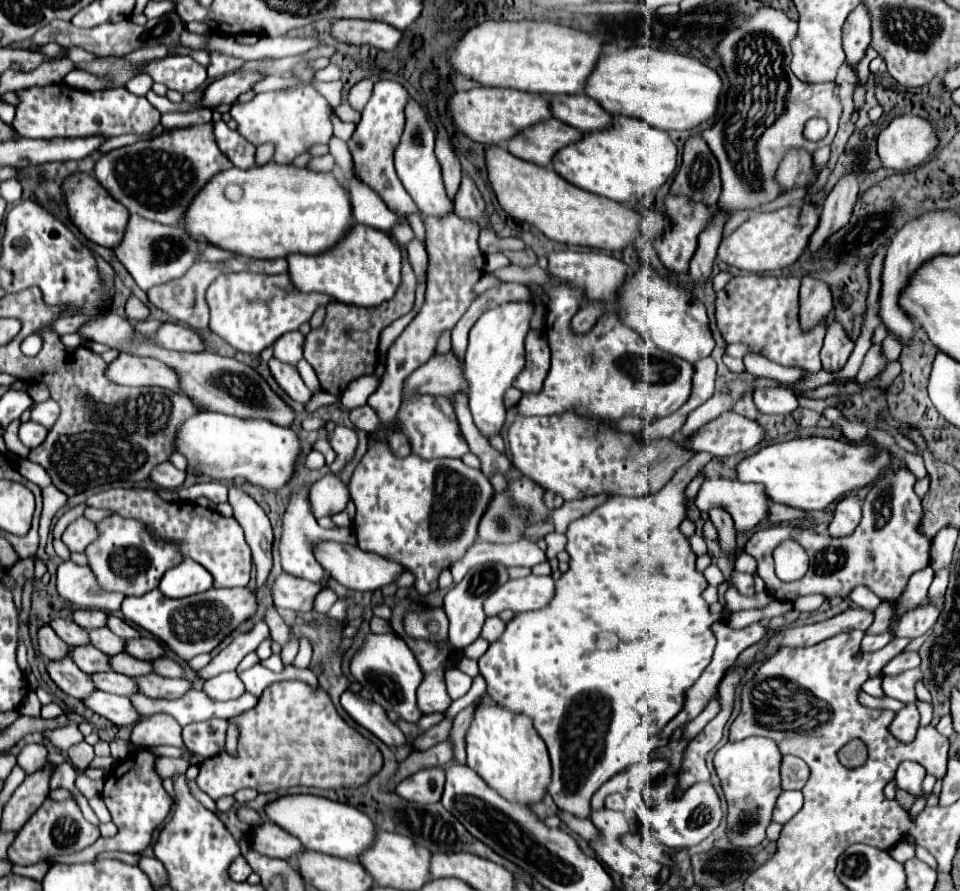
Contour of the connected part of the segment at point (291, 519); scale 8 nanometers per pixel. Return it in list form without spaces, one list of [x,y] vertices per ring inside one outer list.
[[[299,488],[297,492],[291,494],[291,500],[287,504],[285,516],[283,516],[283,536],[281,536],[281,544],[279,544],[279,552],[281,552],[281,564],[283,570],[291,576],[299,576],[299,578],[307,578],[311,582],[321,582],[323,580],[323,568],[321,564],[315,560],[313,556],[313,544],[319,540],[335,540],[335,542],[349,542],[355,544],[355,534],[351,528],[347,530],[325,530],[317,524],[315,516],[311,516],[311,506],[307,500],[307,492],[309,488]]]

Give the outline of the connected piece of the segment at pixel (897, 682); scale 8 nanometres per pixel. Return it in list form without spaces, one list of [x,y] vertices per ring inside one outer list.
[[[907,670],[895,676],[883,676],[883,692],[885,696],[891,696],[901,702],[913,702],[913,688],[915,682],[921,678],[919,670]]]

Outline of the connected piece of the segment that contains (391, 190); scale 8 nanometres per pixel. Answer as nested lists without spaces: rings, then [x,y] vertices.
[[[377,80],[373,86],[373,94],[371,94],[367,106],[363,108],[361,122],[357,124],[353,136],[349,138],[347,144],[349,144],[351,156],[353,156],[355,176],[361,182],[365,182],[371,190],[375,190],[391,212],[401,214],[401,216],[419,214],[421,220],[425,222],[425,216],[419,212],[419,208],[415,206],[415,202],[407,194],[407,190],[403,188],[403,184],[395,172],[395,166],[393,166],[393,154],[395,154],[395,148],[397,148],[401,134],[403,134],[403,128],[405,128],[407,100],[409,100],[409,94],[399,82]]]

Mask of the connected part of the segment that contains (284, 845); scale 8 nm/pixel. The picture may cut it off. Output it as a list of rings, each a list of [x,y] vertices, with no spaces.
[[[265,822],[251,832],[251,850],[271,858],[291,860],[297,852],[303,850],[303,846],[295,836],[277,828],[277,824]]]

